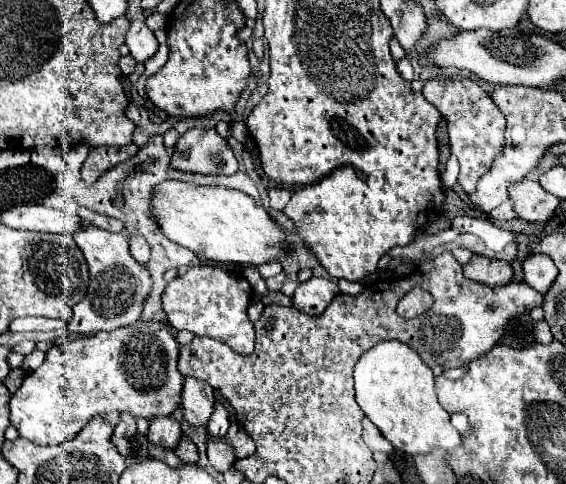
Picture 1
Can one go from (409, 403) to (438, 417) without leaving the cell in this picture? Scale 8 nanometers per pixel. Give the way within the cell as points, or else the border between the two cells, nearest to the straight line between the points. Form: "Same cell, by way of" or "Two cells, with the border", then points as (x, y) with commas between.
Same cell, by way of (424, 408)

